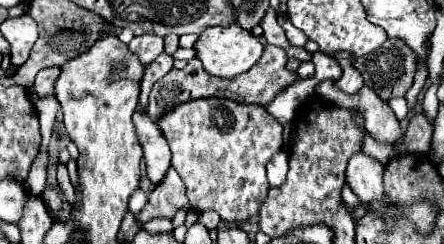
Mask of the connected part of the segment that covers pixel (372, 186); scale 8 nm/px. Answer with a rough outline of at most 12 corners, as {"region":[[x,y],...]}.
{"region":[[355,152],[347,184],[363,204],[383,196],[383,164]]}

